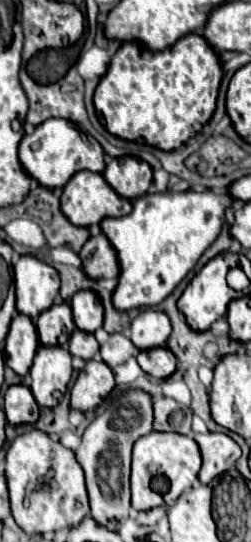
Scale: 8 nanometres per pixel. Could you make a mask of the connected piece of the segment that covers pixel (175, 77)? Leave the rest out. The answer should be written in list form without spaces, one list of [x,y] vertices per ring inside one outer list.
[[[198,34],[182,36],[164,52],[150,52],[138,42],[124,42],[100,80],[94,106],[112,136],[142,140],[160,150],[176,150],[210,120],[215,111],[223,67],[214,48]]]

